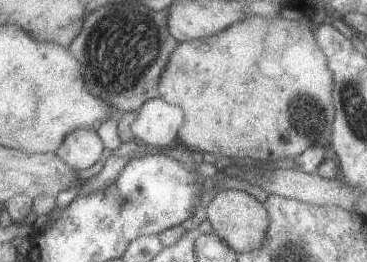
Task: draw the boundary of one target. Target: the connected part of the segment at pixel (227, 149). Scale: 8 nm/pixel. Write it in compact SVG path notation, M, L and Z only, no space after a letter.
M253 16L246 17L239 23L233 23L229 29L224 29L217 35L210 35L193 41L179 42L179 46L176 47L176 51L166 67L165 77L161 75L161 91L158 92L159 97L163 98L167 103L172 103L182 108L185 107L184 125L180 127L179 133L181 141L189 149L197 153L211 152L215 153L215 155L222 154L227 161L255 162L262 165L284 157L295 158L307 148L313 146L329 145L332 138L332 123L336 114L331 95L334 90L334 77L328 68L327 56L321 51L316 42L314 32L314 28L307 19L287 21L283 17Z

